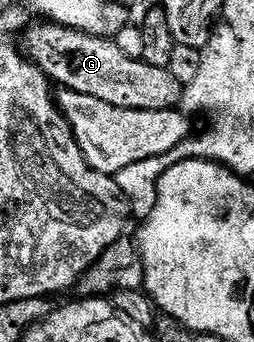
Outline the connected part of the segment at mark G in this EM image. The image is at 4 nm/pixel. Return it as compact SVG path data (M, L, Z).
M40 23L44 25L29 24L23 30L23 52L29 61L33 61L43 73L70 93L94 95L94 99L102 99L102 103L110 103L110 107L122 107L134 111L166 111L176 109L183 99L185 86L171 74L169 68L150 67L140 59L130 59L126 51L117 47L115 40L106 37L95 37L77 29L68 29L64 25L55 23Z

